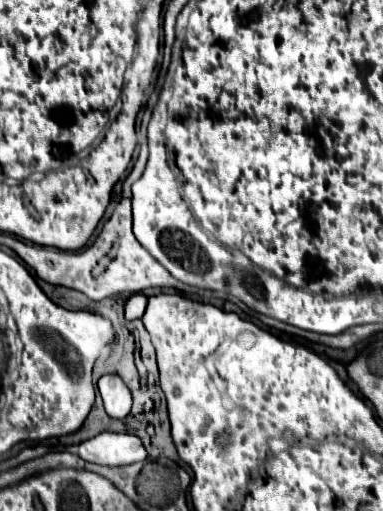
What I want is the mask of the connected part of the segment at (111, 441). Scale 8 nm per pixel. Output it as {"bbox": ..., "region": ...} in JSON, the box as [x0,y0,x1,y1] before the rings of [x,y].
{"bbox":[69,433,147,465],"region":[[[101,433],[79,445],[69,445],[69,453],[99,465],[131,465],[147,459],[139,437],[129,433]]]}

